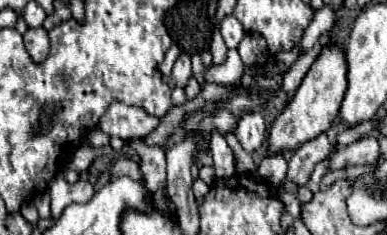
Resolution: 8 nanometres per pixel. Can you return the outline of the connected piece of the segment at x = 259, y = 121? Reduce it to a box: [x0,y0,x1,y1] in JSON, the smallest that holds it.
[235,112,265,152]

